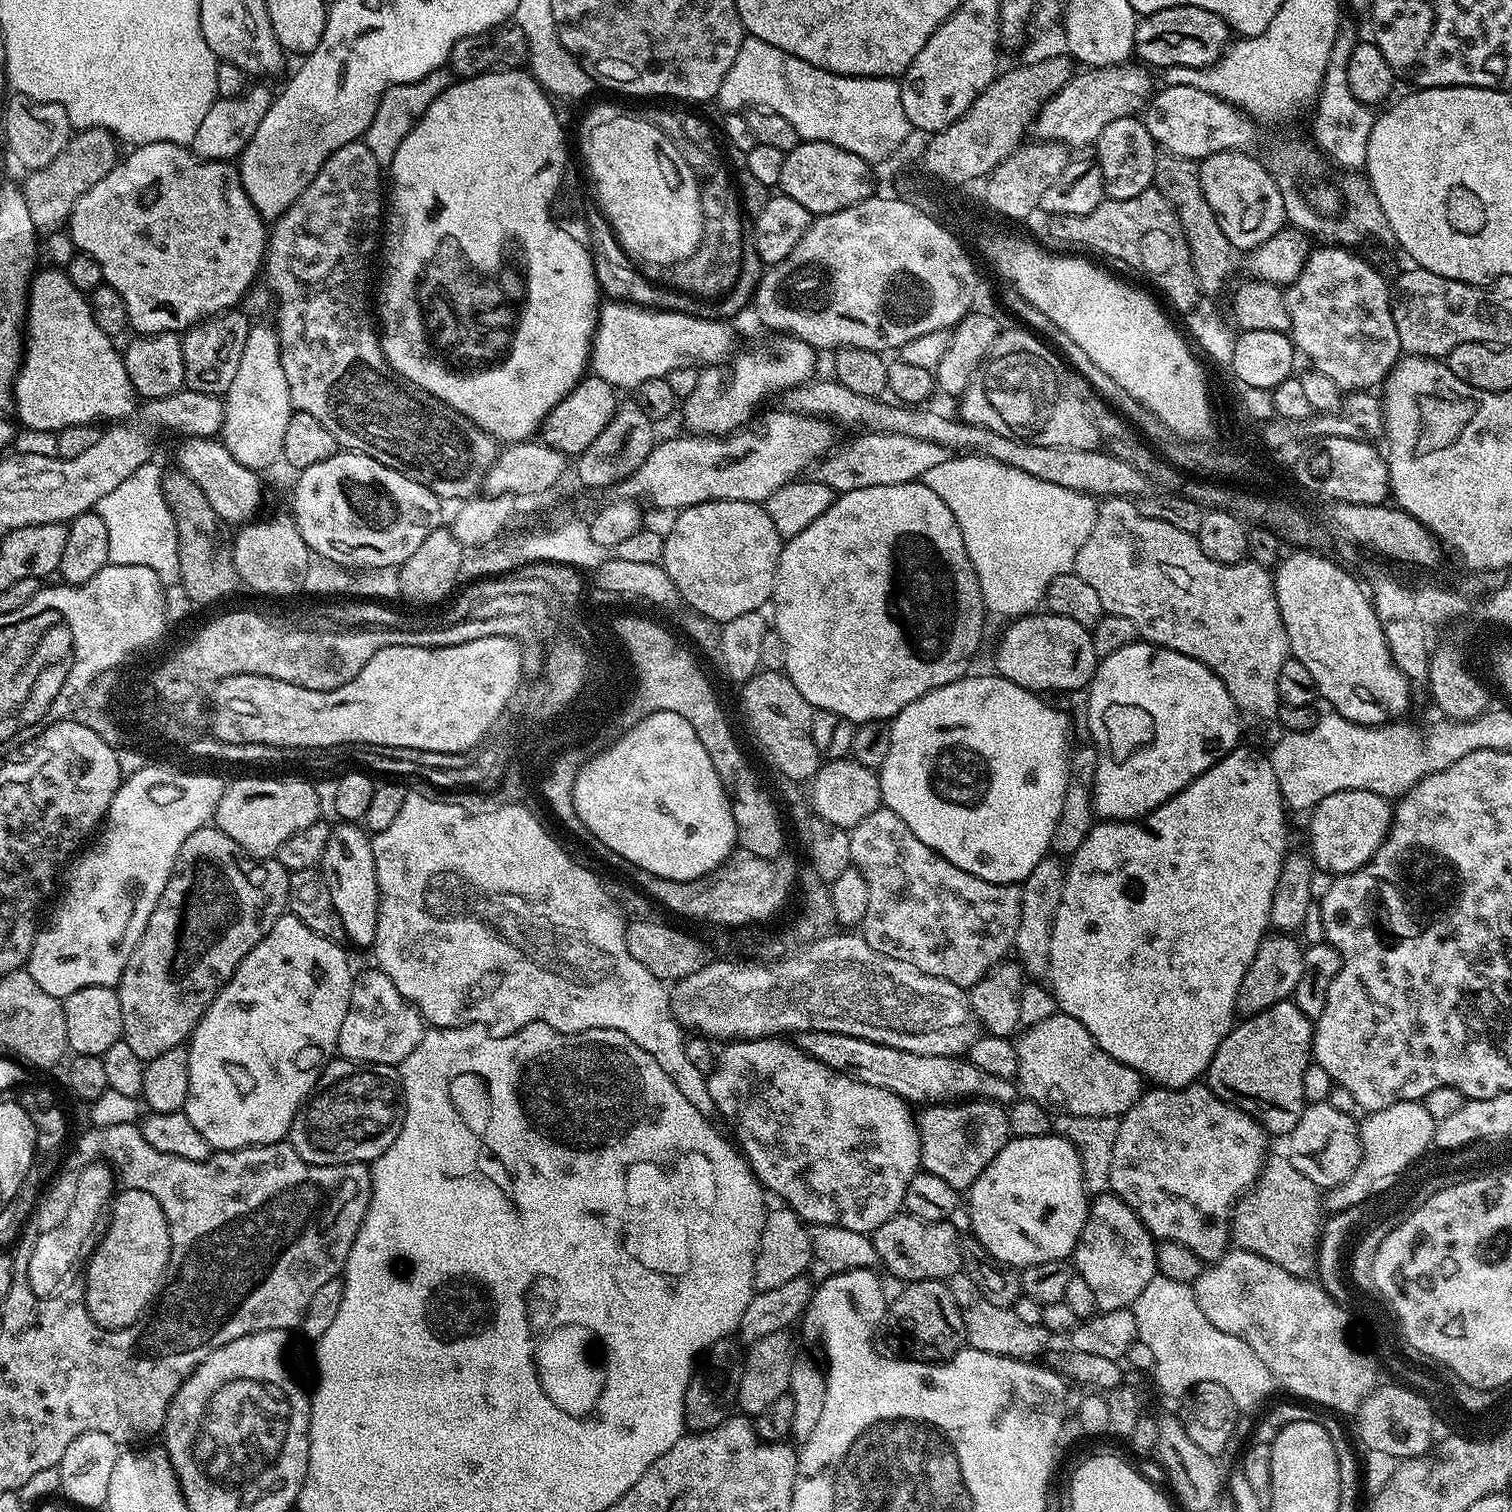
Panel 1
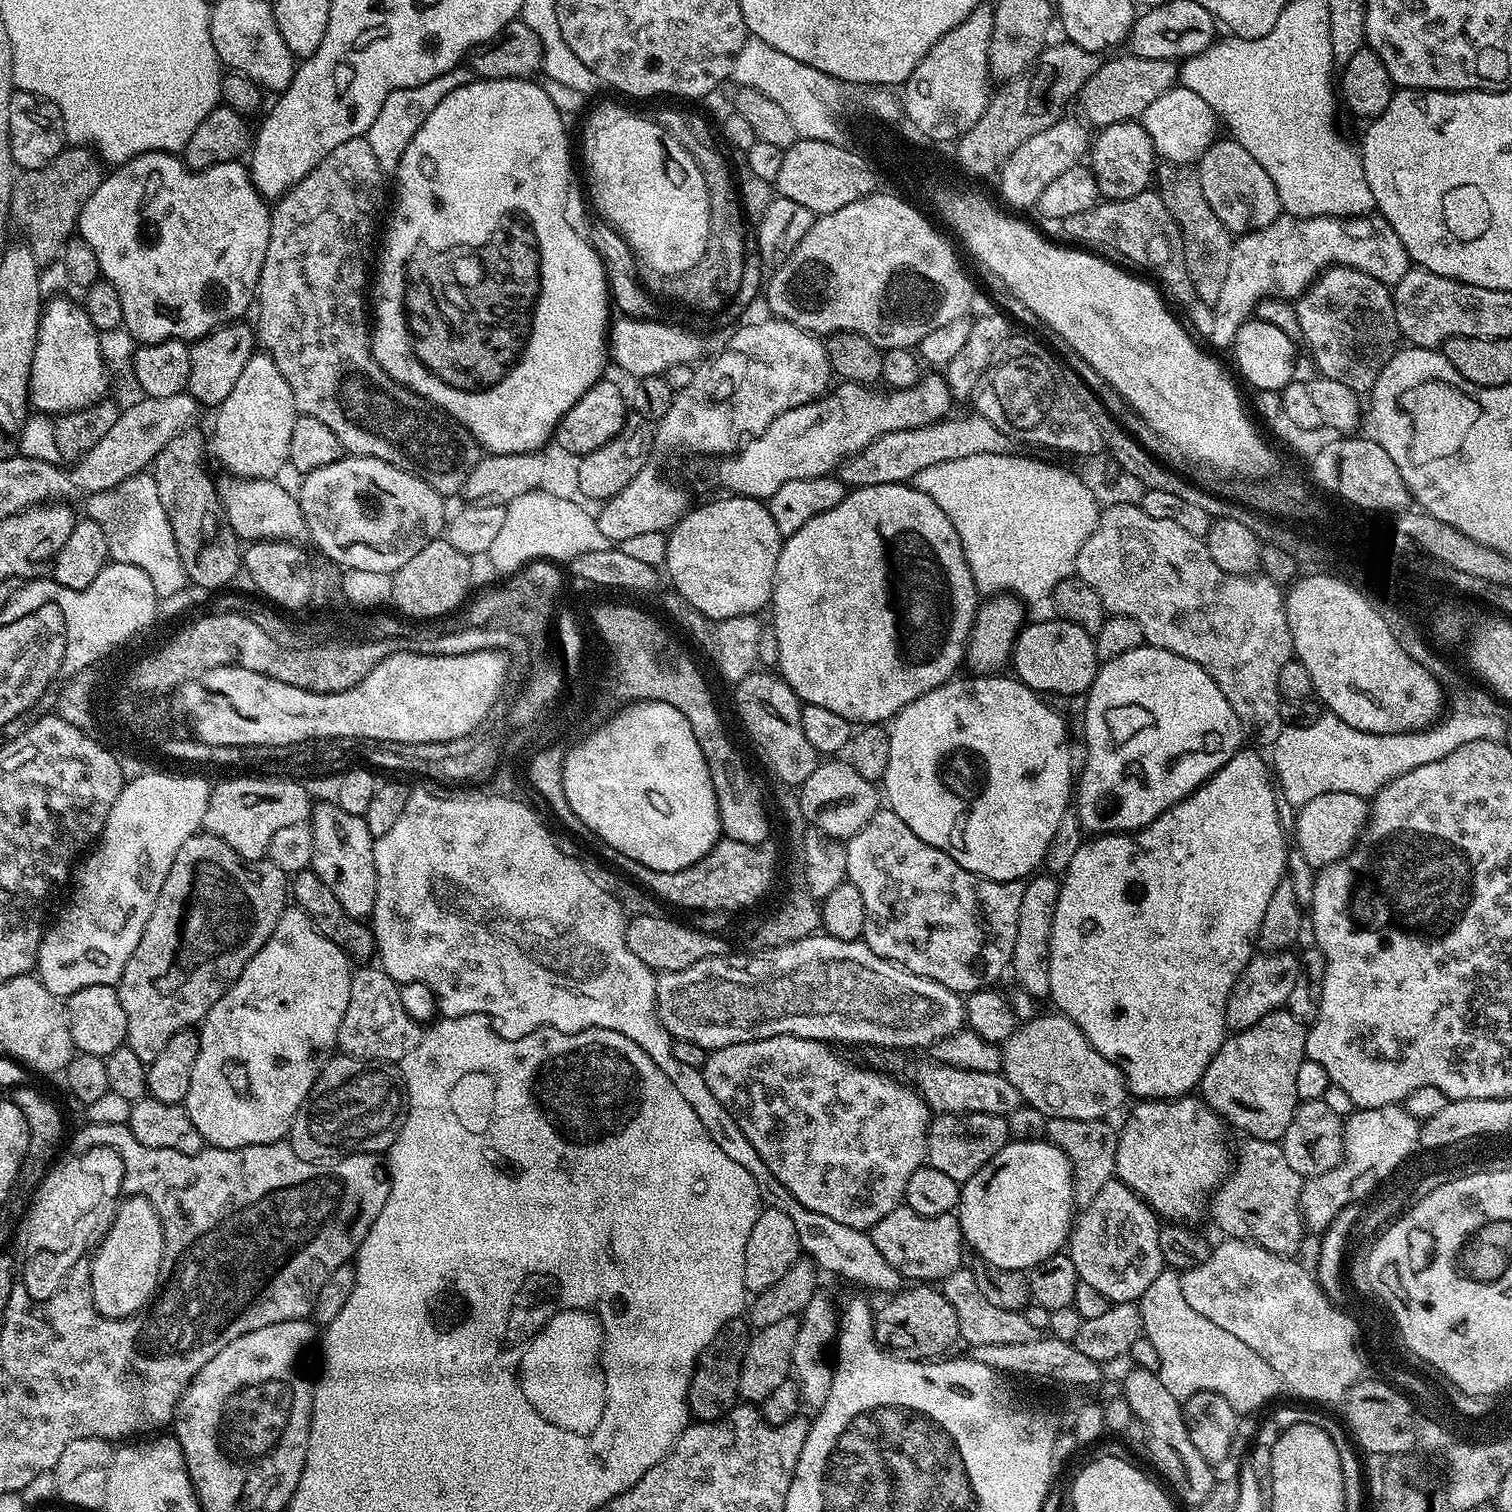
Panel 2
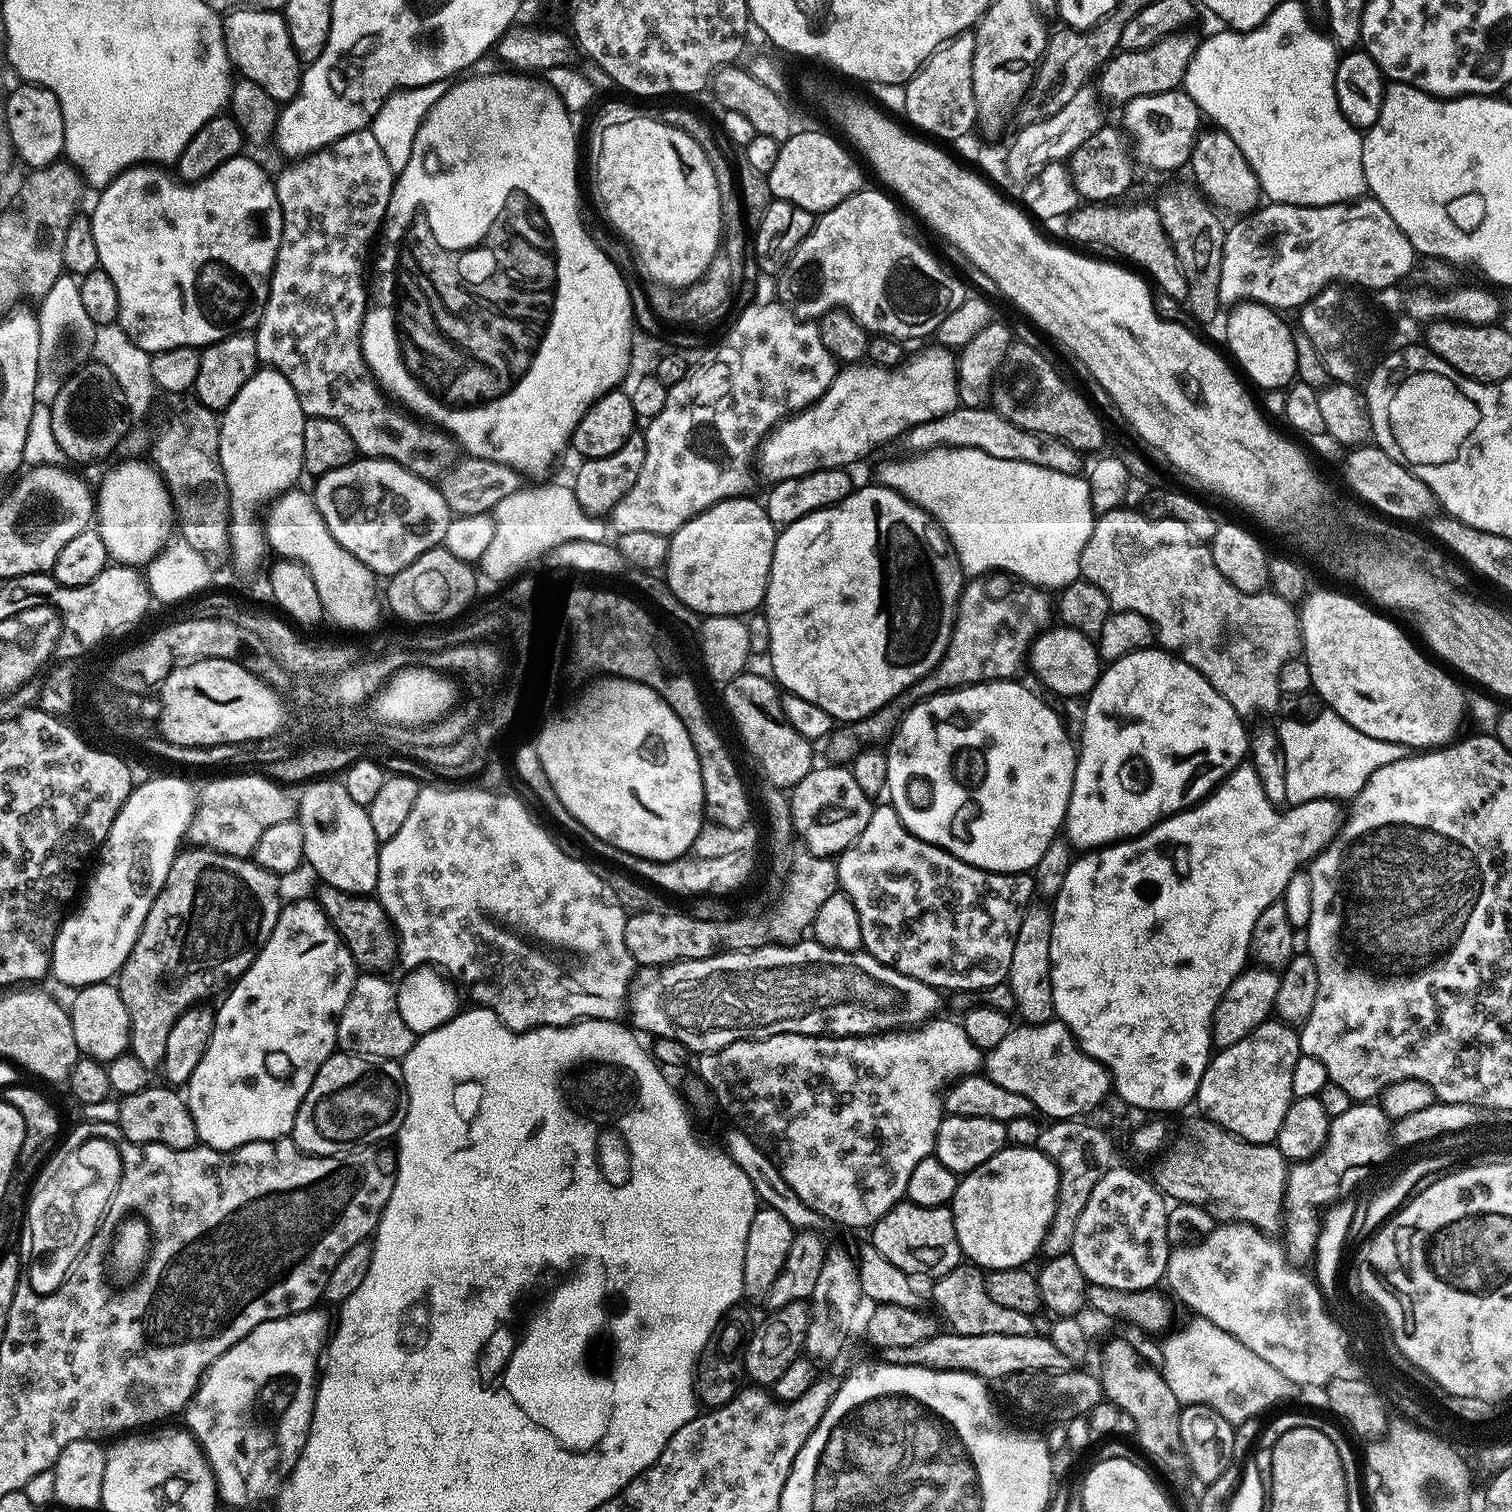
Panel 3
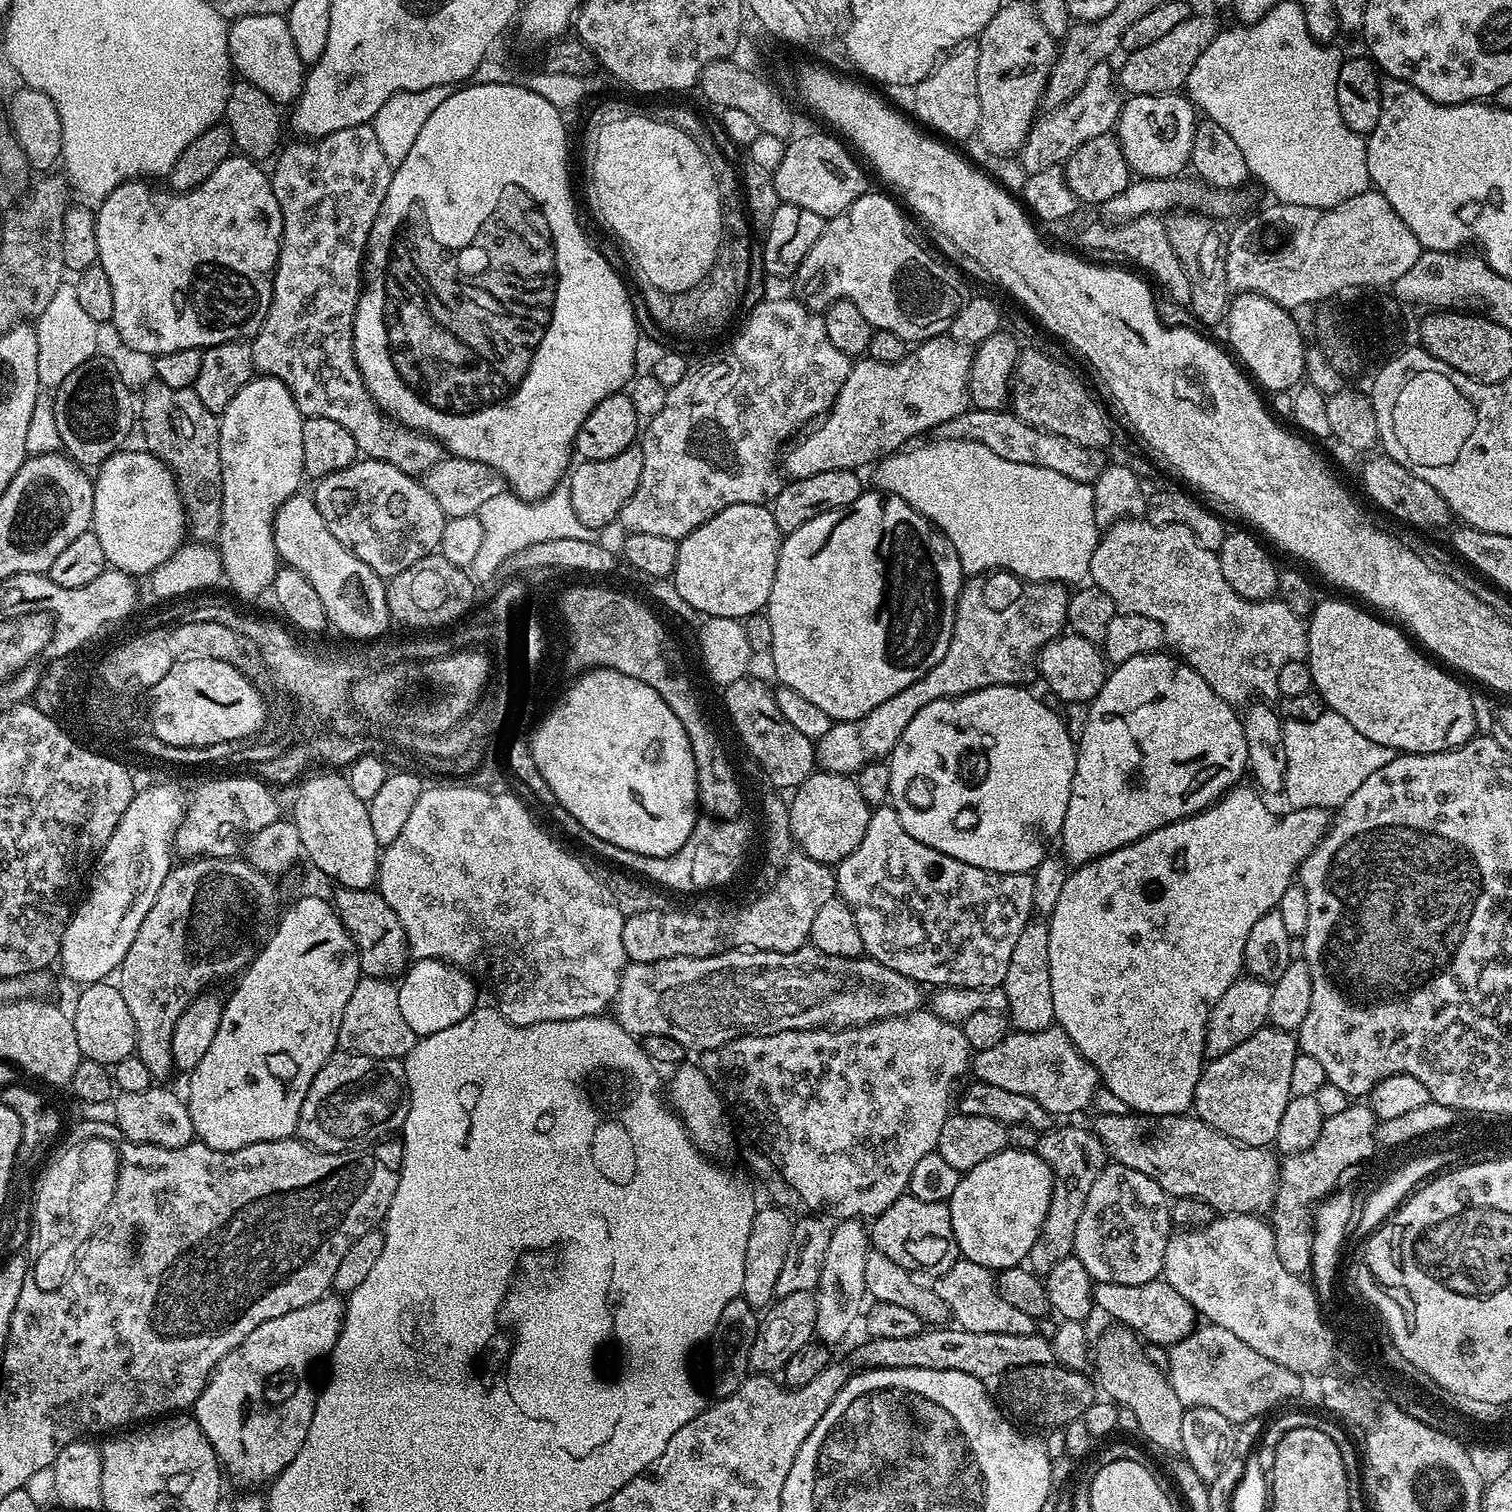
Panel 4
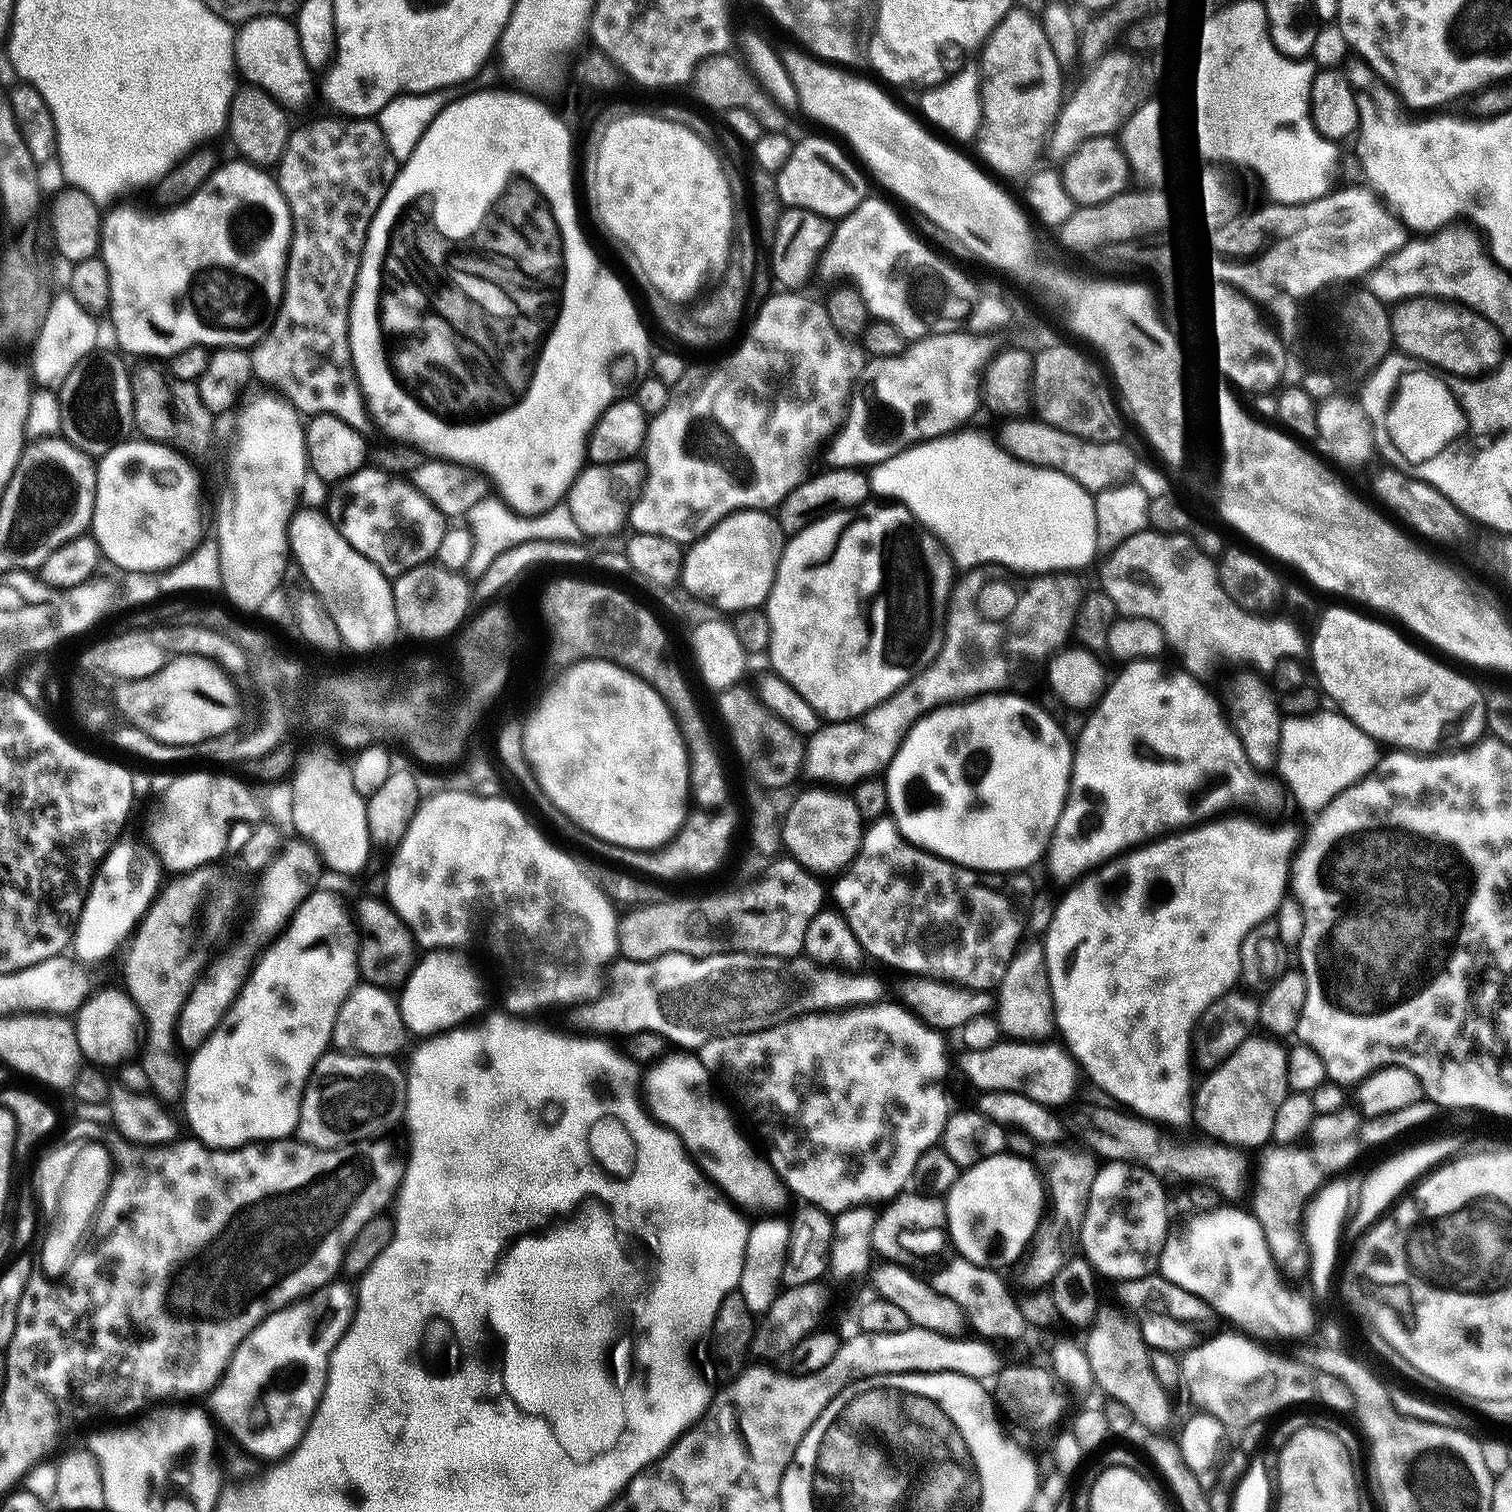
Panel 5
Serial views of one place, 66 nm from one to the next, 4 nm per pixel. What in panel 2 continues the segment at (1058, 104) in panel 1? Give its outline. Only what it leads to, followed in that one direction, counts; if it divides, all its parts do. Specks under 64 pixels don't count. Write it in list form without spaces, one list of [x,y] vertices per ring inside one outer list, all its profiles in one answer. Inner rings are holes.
[[[1137,57],[1136,63],[1136,84],[1124,84],[1124,64],[1120,60],[1112,60],[1101,63],[1100,69],[1088,80],[1084,100],[1083,119],[1089,125],[1096,124],[1097,129],[1105,128],[1108,124],[1114,124],[1118,120],[1131,120],[1134,113],[1124,104],[1119,104],[1116,99],[1119,96],[1136,96],[1136,114],[1142,116],[1146,106],[1162,94],[1171,89],[1178,78],[1177,65],[1171,59],[1142,59]],[[1088,96],[1088,97],[1087,97]],[[1088,120],[1089,121],[1088,121]],[[1092,123],[1092,124],[1091,124]]]

